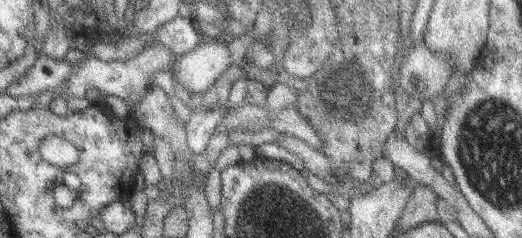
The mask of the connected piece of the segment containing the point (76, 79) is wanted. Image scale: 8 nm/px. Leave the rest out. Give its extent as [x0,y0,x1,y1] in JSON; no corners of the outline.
[63,41,178,108]

